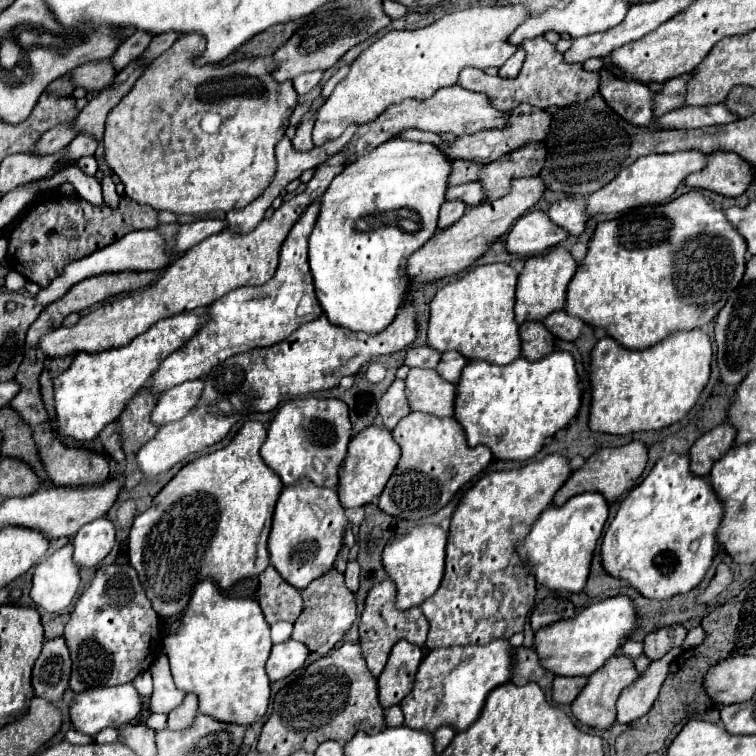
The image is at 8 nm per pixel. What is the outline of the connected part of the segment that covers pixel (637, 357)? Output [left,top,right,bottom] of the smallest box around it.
[590,328,712,436]

